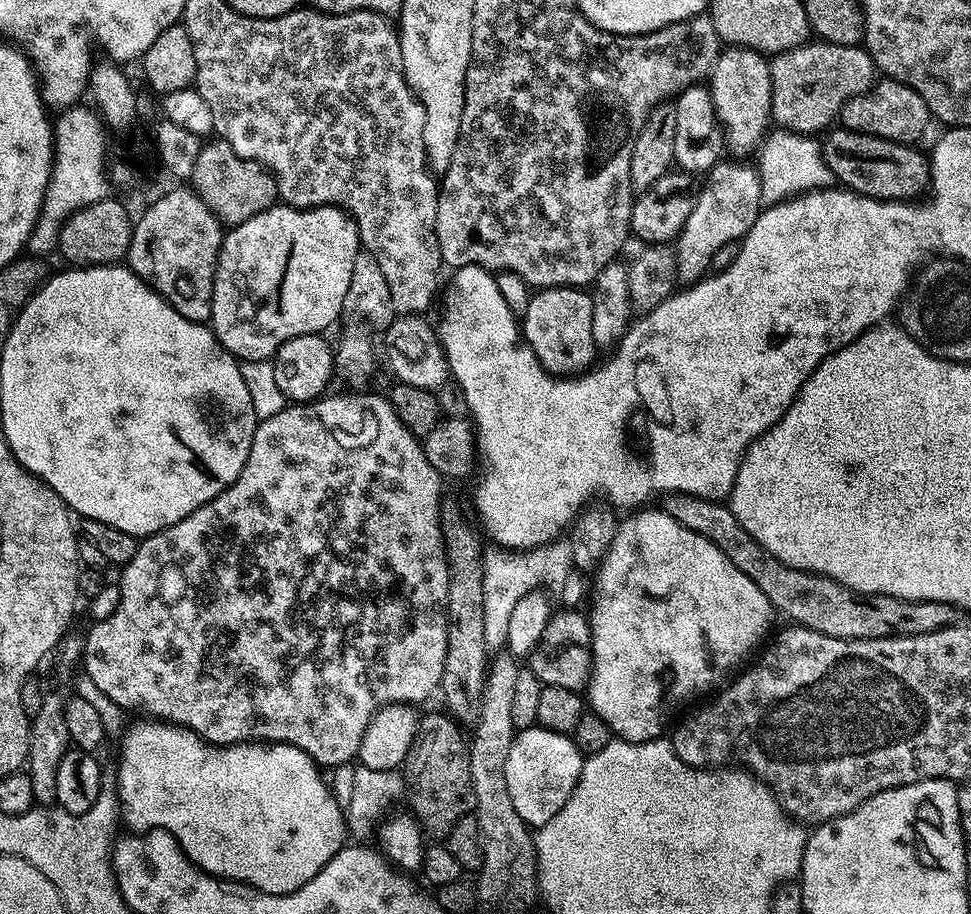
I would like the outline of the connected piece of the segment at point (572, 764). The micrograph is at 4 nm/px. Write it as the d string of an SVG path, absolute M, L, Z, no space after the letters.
M543 730L517 731L512 739L512 753L506 754L506 790L512 796L514 810L518 810L529 829L546 826L546 822L562 810L580 777L584 762L585 757L570 738Z

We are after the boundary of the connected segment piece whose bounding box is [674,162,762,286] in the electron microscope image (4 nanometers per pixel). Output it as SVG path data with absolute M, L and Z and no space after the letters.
M721 162L707 173L704 189L696 194L694 210L690 210L690 218L686 218L686 226L682 226L679 236L674 241L676 254L676 278L681 285L691 286L698 280L705 279L711 269L714 254L722 250L722 246L735 244L743 240L762 211L762 186L760 173L748 162Z

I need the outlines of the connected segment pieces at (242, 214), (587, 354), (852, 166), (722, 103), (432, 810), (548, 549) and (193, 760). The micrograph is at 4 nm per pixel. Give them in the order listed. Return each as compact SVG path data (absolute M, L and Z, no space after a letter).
M219 138L209 139L201 147L194 174L190 177L190 187L224 226L246 222L273 207L278 200L276 177L258 162L239 156L234 146Z
M576 286L542 288L529 295L528 305L522 314L522 335L524 341L534 350L538 362L549 374L557 378L572 378L593 367L592 355L597 355L598 352L591 325L593 317L592 297L587 291Z
M840 126L837 132L829 131L826 142L826 159L835 179L841 180L845 189L853 193L870 196L876 202L912 202L924 191L929 191L934 172L930 160L919 152L919 147L902 144L898 140L887 140L881 136L870 136L863 132Z
M730 46L716 57L710 79L716 119L720 121L727 151L736 155L733 157L748 158L764 143L772 120L772 70L769 61L754 50Z
M432 712L429 716L421 715L419 717L416 725L416 737L402 765L404 791L406 801L408 800L409 806L412 807L410 809L411 815L420 825L425 837L436 842L447 838L450 830L454 830L454 822L458 822L463 816L469 815L476 806L474 782L470 778L468 740L465 733L464 736L460 733L461 725L451 715L441 712Z
M557 538L553 541L549 541L546 544L540 544L536 548L512 550L512 560L516 560L516 564L484 564L483 570L483 612L484 620L489 624L495 624L496 621L500 621L507 615L507 610L513 609L517 605L519 598L522 598L530 591L535 591L538 587L541 587L542 582L546 581L558 588L564 584L568 573L573 571L573 558L574 550L572 550L572 544L568 538Z
M145 719L145 724L136 724L123 733L124 741L120 744L119 765L119 801L120 815L123 823L128 823L133 833L147 834L153 828L165 828L167 832L176 837L180 844L180 849L188 855L192 863L197 864L203 872L209 872L212 876L224 877L229 880L239 880L242 884L247 884L257 888L259 892L275 892L283 894L293 892L306 882L310 882L334 858L334 854L339 848L346 844L346 816L341 811L342 804L332 797L332 792L328 789L326 781L320 777L321 769L315 760L311 760L301 748L296 748L292 744L265 743L263 746L249 746L242 744L209 744L203 740L197 732L191 732L189 728L182 728L179 724L169 724L167 722L157 722L155 719Z

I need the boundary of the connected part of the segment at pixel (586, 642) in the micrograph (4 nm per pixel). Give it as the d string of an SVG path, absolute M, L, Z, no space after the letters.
M556 610L542 630L542 638L526 657L526 666L540 679L541 684L583 689L592 672L592 626L580 610Z

